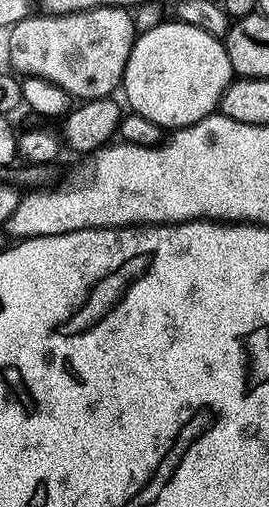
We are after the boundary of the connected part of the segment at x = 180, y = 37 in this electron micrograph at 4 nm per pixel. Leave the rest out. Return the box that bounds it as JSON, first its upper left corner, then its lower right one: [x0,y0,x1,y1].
[123,19,235,130]

